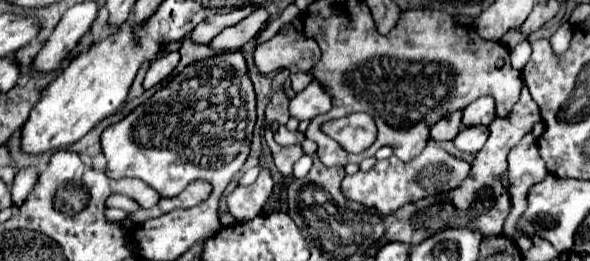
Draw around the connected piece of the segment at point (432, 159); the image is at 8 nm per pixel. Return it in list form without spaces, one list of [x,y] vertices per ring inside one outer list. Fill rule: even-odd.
[[[428,143],[424,147],[424,151],[410,163],[402,163],[400,159],[396,159],[392,155],[384,161],[376,161],[376,165],[366,173],[358,171],[354,175],[346,175],[342,181],[342,193],[348,199],[358,201],[366,207],[374,207],[386,215],[386,213],[394,213],[404,203],[414,203],[414,201],[418,201],[422,197],[430,197],[434,193],[448,193],[448,191],[460,187],[460,183],[466,177],[470,177],[470,163],[450,155],[440,145]]]

